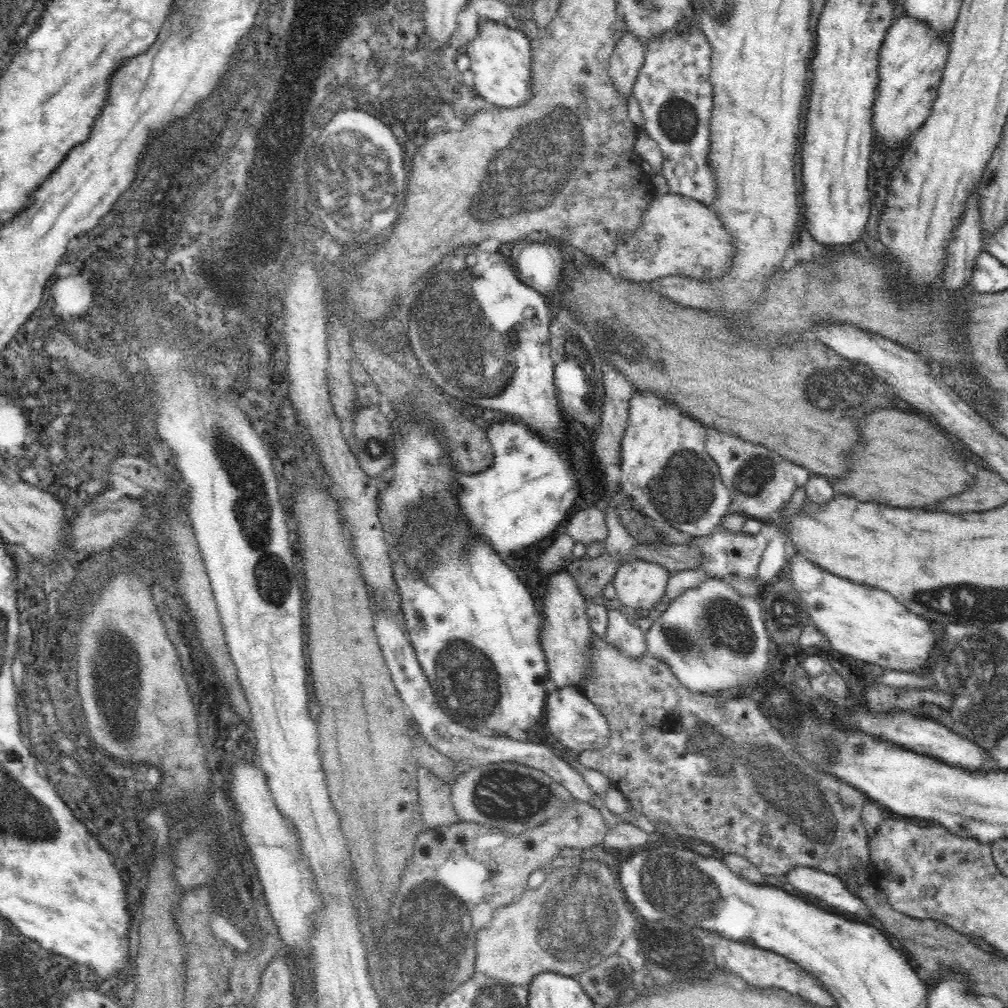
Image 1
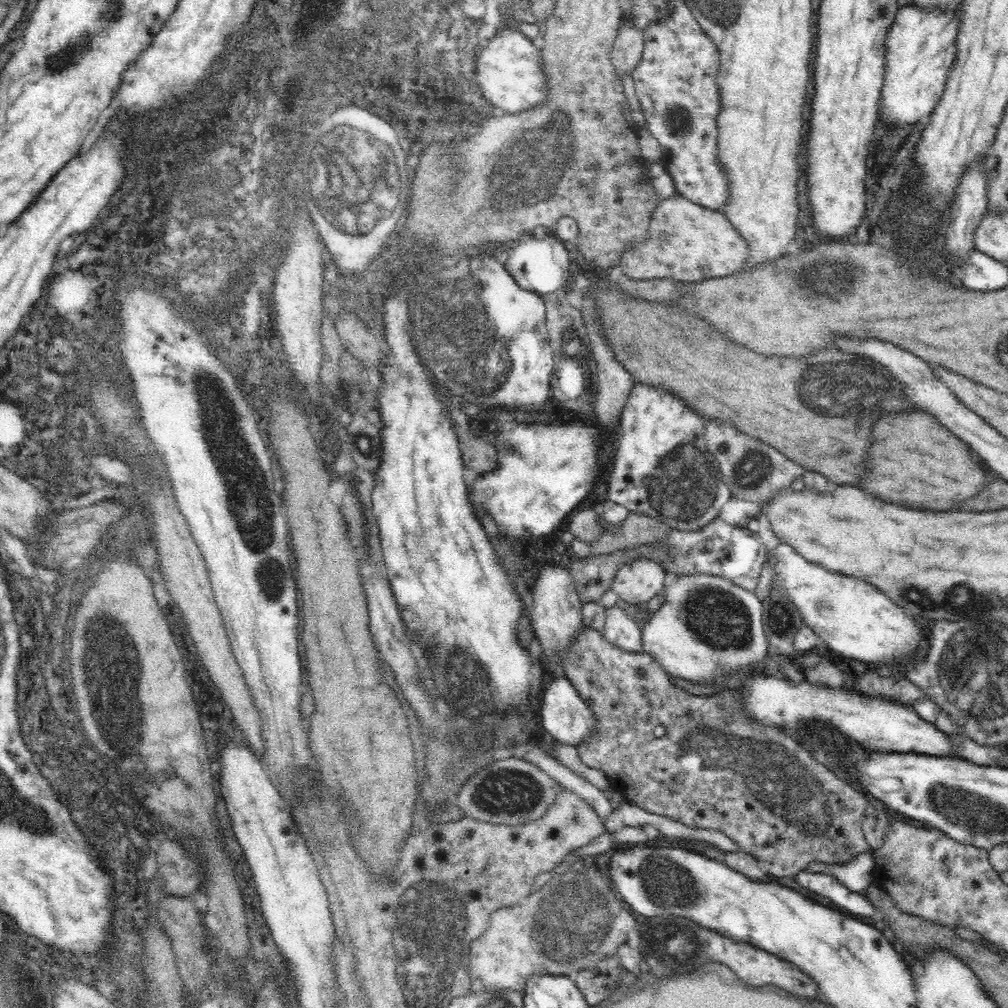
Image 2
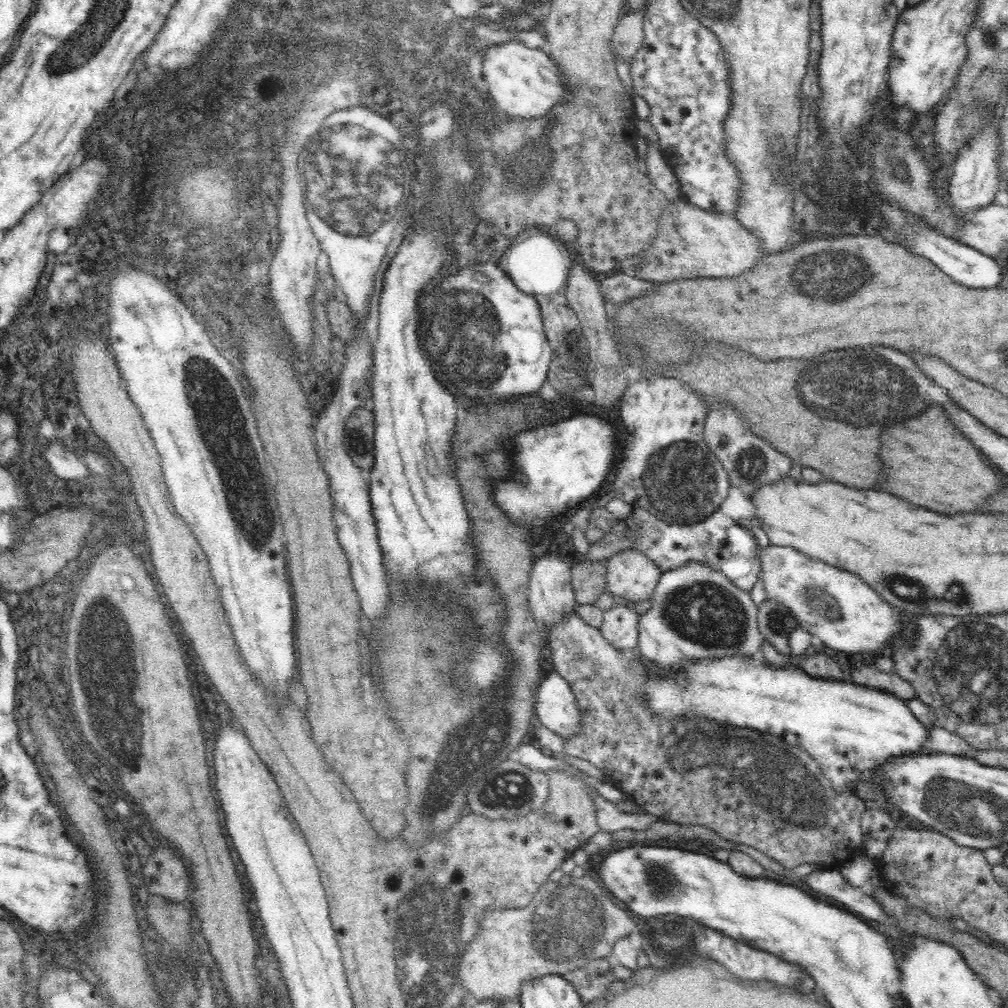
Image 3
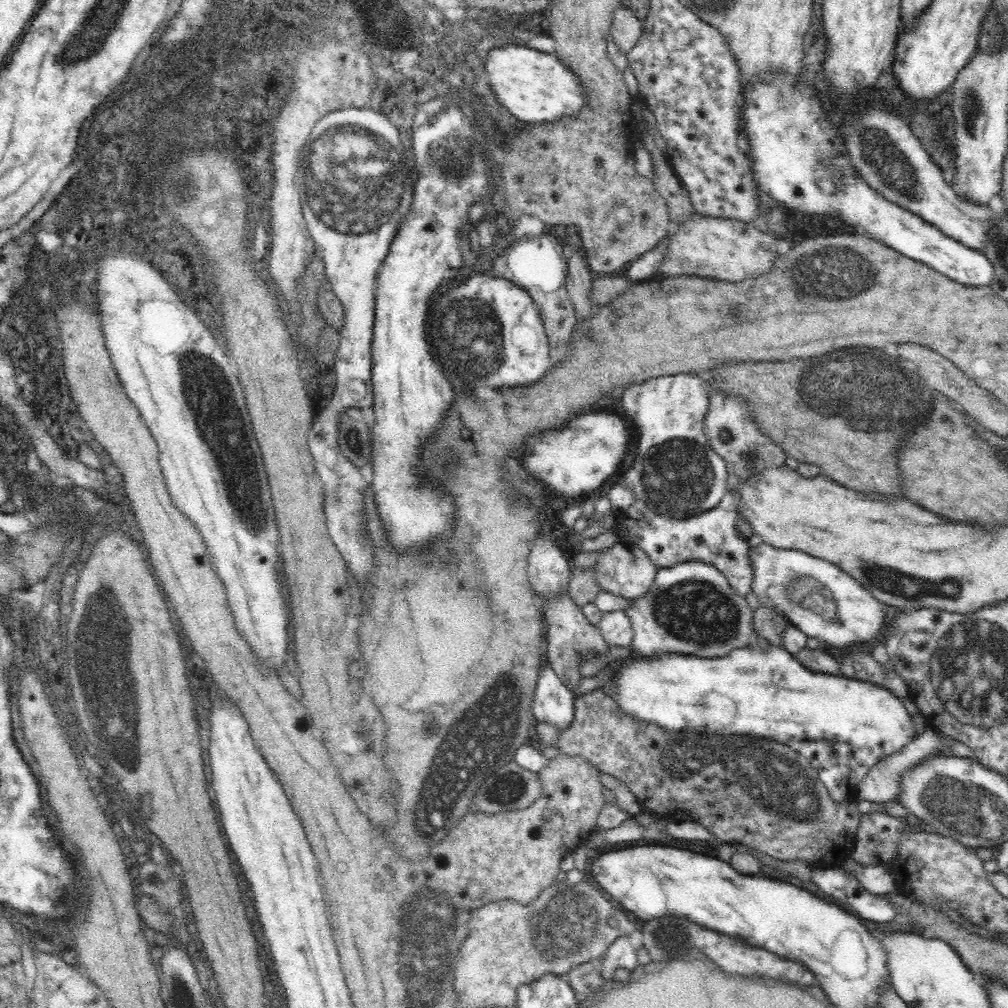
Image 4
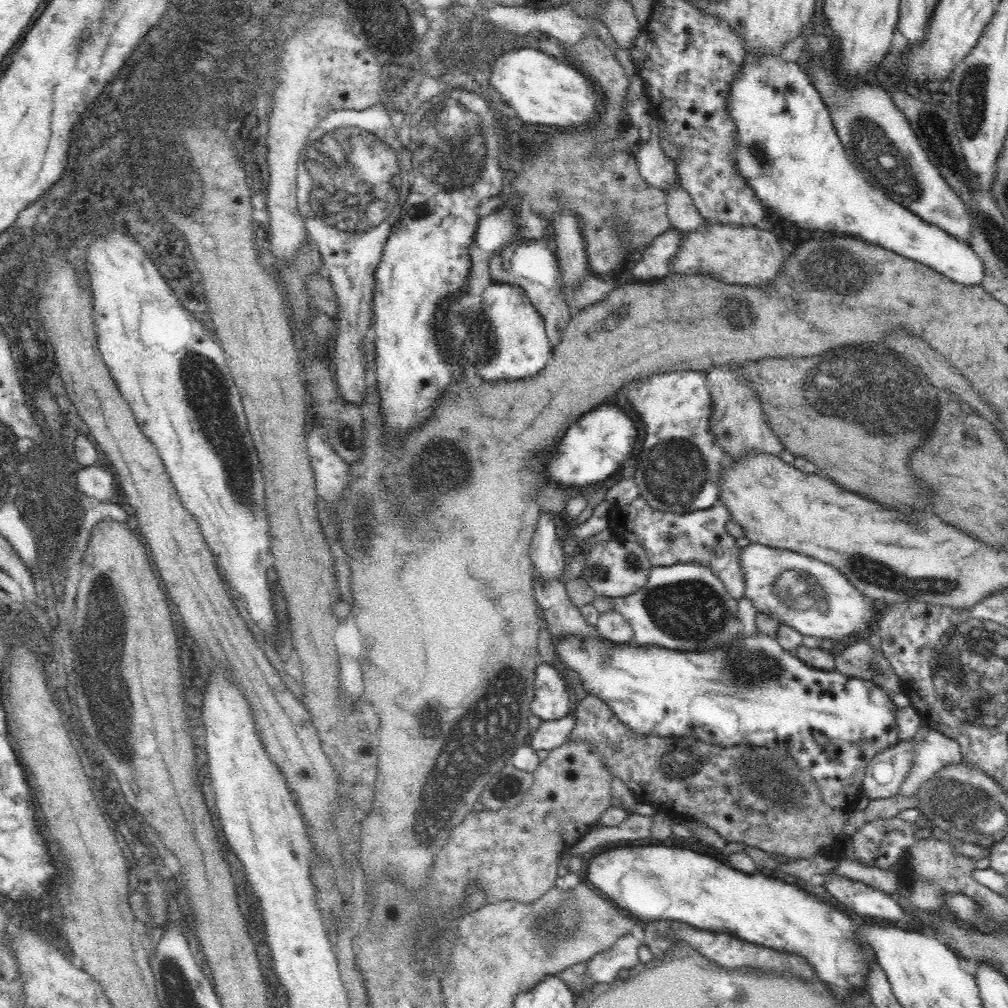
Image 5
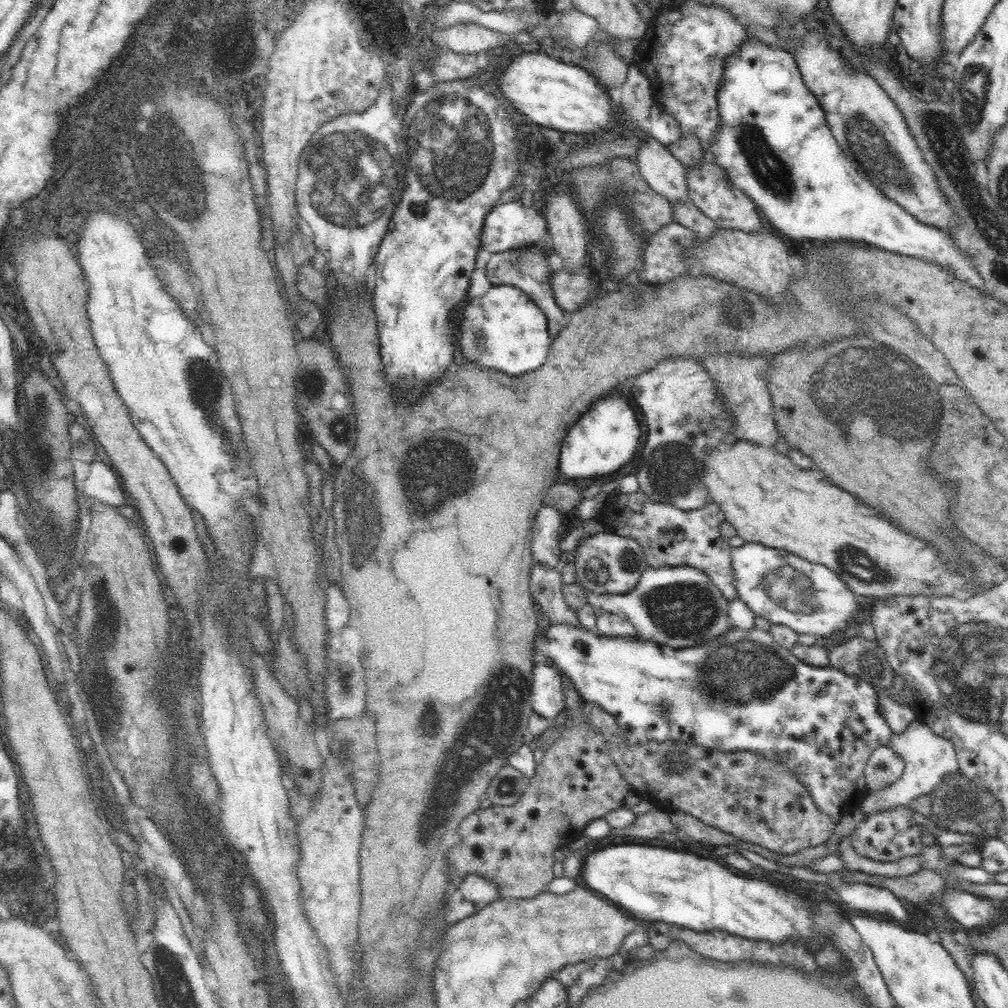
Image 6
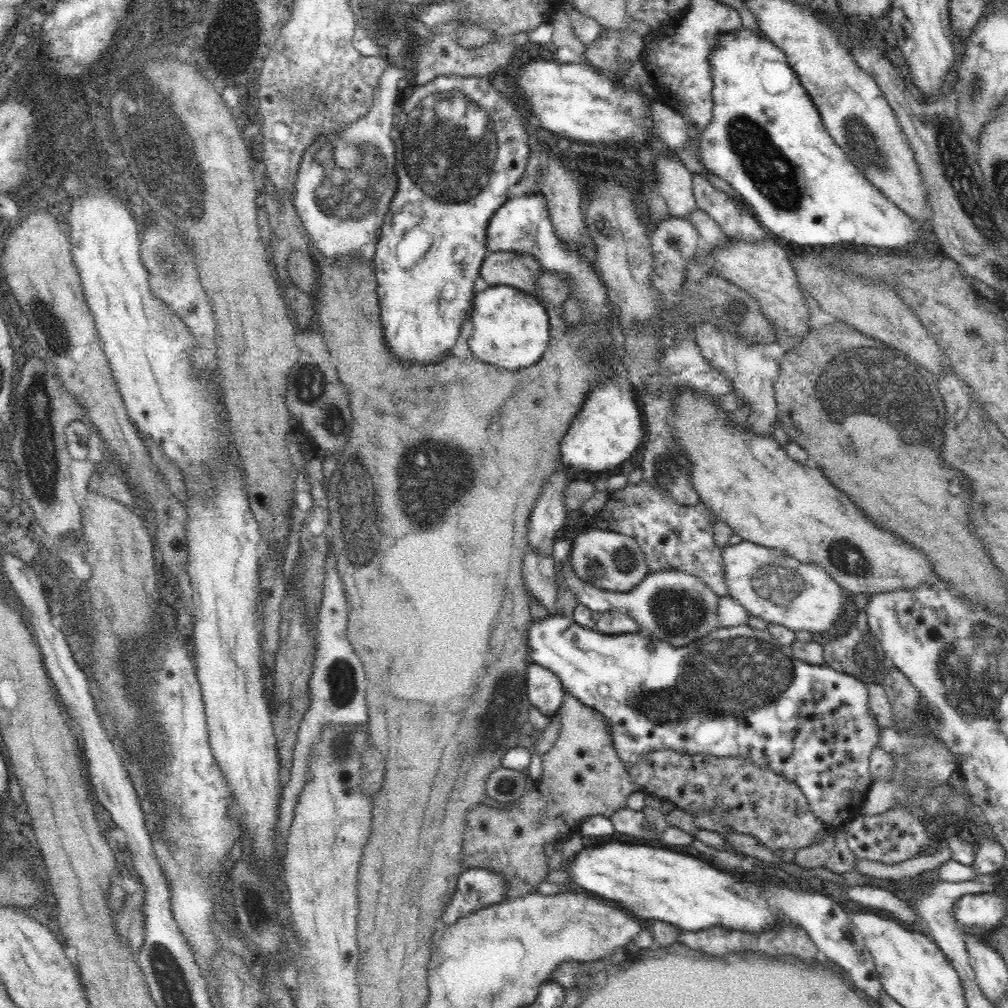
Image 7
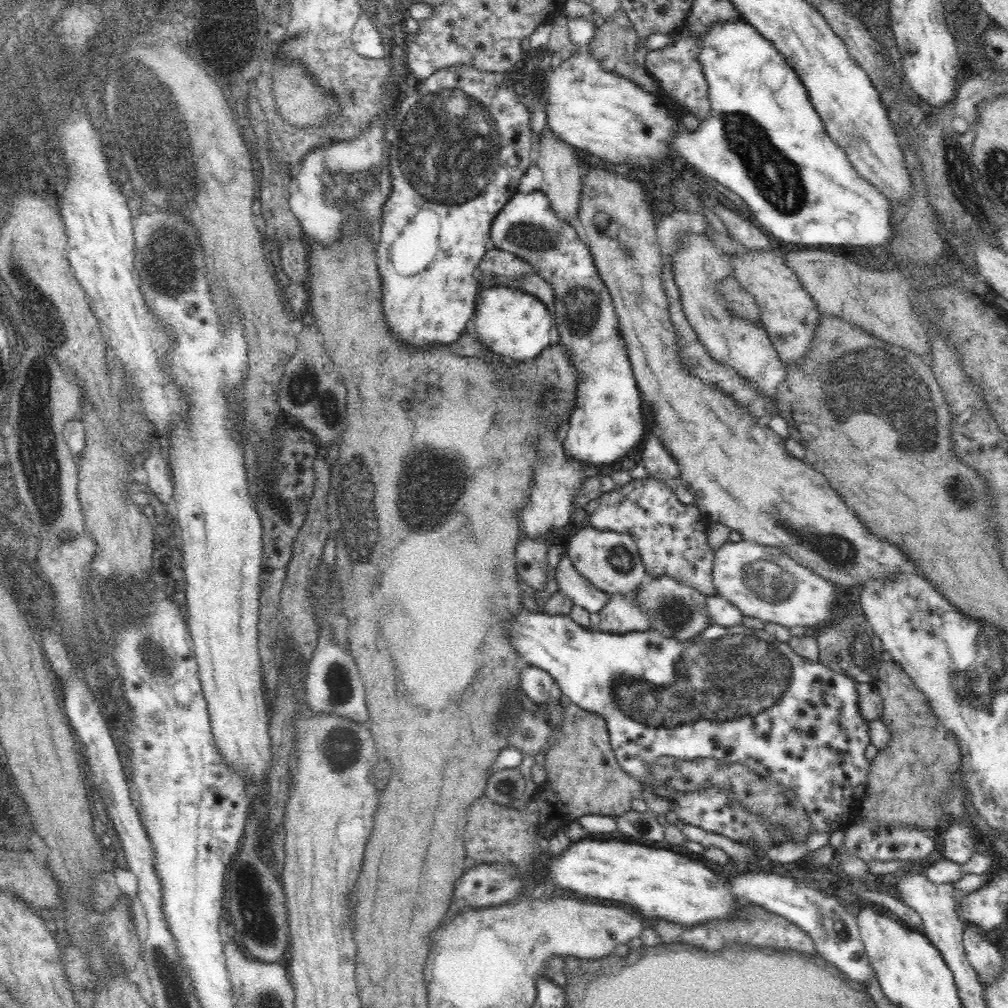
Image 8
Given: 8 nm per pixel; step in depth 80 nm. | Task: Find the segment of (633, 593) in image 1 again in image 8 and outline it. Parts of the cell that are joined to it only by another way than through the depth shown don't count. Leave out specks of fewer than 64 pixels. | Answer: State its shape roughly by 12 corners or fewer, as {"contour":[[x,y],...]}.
{"contour":[[586,527],[565,549],[609,596],[648,578],[626,533]]}

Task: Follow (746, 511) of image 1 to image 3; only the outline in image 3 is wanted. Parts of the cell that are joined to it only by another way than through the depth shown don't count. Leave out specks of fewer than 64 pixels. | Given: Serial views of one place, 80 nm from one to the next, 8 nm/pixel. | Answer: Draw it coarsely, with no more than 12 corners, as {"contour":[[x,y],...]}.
{"contour":[[730,406],[707,411],[703,434],[751,498],[794,460]]}

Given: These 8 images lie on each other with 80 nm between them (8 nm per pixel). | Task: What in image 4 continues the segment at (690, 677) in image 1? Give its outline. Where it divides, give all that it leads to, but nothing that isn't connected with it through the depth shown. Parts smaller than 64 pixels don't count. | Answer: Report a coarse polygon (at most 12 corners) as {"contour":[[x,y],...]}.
{"contour":[[702,561],[658,569],[625,611],[631,648],[722,658],[754,610]]}

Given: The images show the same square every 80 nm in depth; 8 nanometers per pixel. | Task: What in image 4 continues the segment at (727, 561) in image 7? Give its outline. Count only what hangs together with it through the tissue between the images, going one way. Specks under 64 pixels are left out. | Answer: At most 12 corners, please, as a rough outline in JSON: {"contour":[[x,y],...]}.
{"contour":[[750,547],[751,590],[828,646],[876,640],[883,603],[800,550]]}

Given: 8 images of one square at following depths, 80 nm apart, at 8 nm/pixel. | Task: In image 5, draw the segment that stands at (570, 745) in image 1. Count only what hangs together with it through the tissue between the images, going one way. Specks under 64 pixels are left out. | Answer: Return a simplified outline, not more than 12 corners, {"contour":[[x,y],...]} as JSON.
{"contour":[[553,664],[536,667],[532,715],[569,713],[568,687]]}

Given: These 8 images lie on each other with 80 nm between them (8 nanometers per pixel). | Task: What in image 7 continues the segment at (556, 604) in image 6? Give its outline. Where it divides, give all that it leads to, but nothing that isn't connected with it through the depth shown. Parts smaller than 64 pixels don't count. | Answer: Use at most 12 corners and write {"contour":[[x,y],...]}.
{"contour":[[528,552],[523,558],[524,583],[550,615],[558,589],[552,557]]}

